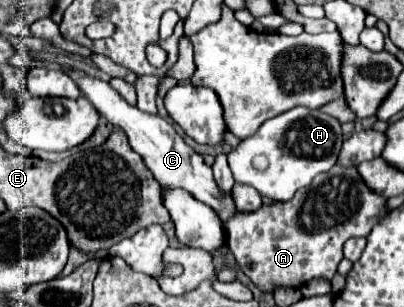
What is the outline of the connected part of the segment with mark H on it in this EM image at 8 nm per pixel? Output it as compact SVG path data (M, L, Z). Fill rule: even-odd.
M296 106L278 114L276 118L266 120L262 128L242 140L238 148L228 154L228 164L232 168L234 180L254 186L262 196L270 200L290 200L300 188L308 186L318 174L328 172L338 162L338 152L342 148L342 124L322 110L312 110L304 106ZM258 154L266 154L270 160L268 170L260 172L252 166L252 158Z

